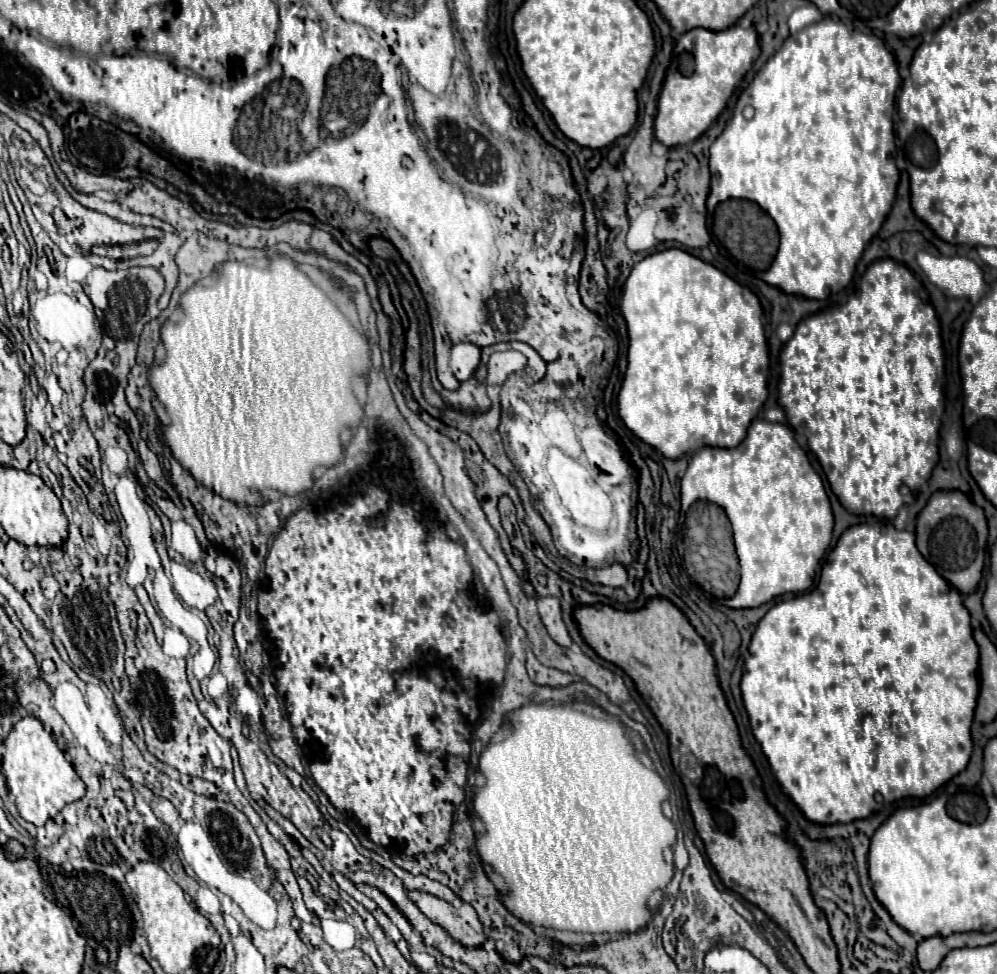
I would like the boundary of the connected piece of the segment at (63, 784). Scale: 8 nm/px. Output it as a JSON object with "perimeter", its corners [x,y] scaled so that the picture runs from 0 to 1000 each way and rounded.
{"perimeter":[[[36,736],[20,738],[4,759],[4,767],[6,771],[2,777],[2,792],[22,841],[34,845],[36,849],[42,849],[48,841],[56,839],[56,835],[60,835],[68,824],[84,818],[86,810],[82,800],[64,779],[64,771],[58,769],[54,757],[42,746]]]}

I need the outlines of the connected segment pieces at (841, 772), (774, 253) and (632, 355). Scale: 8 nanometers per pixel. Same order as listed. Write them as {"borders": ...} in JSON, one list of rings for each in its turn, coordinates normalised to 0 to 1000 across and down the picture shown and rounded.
{"borders":[[[[895,537],[857,539],[845,547],[839,562],[829,569],[828,575],[822,586],[820,603],[816,607],[794,613],[790,617],[782,617],[762,636],[750,664],[754,675],[748,677],[746,695],[742,699],[744,720],[752,738],[754,753],[762,763],[776,798],[780,800],[786,814],[806,835],[806,839],[820,847],[867,841],[883,833],[889,824],[897,824],[909,818],[927,820],[957,796],[961,796],[969,787],[975,773],[973,744],[981,716],[981,664],[975,656],[973,631],[965,621],[963,609],[955,605],[921,568],[917,560],[917,547],[899,545]]],[[[826,17],[824,22],[810,26],[808,30],[800,32],[798,36],[792,36],[786,42],[784,50],[778,52],[768,63],[768,67],[758,75],[754,85],[744,93],[744,98],[740,100],[740,106],[736,110],[736,118],[734,118],[732,126],[728,128],[724,139],[712,151],[714,186],[712,186],[712,198],[708,204],[708,213],[710,213],[710,217],[714,217],[718,213],[716,221],[714,221],[714,241],[718,243],[718,247],[726,256],[730,256],[730,260],[734,264],[738,264],[744,272],[752,274],[756,280],[758,280],[758,276],[769,276],[760,284],[766,291],[770,291],[790,303],[826,309],[832,305],[832,301],[837,303],[837,301],[845,299],[853,291],[867,254],[883,237],[899,202],[901,174],[899,174],[899,167],[895,161],[897,159],[895,110],[897,110],[897,100],[899,100],[901,87],[903,87],[903,79],[901,79],[897,56],[877,36],[867,36],[865,32],[851,30],[847,24],[837,22],[832,17]]],[[[670,256],[670,258],[650,262],[632,278],[632,284],[626,291],[626,303],[624,303],[622,317],[624,317],[624,325],[628,330],[628,338],[630,338],[630,377],[626,383],[624,397],[620,401],[620,426],[622,426],[624,434],[630,436],[632,443],[640,451],[654,457],[658,463],[662,463],[668,471],[682,471],[704,459],[738,459],[738,457],[742,457],[742,453],[748,449],[748,440],[750,440],[752,432],[756,430],[756,426],[762,422],[762,418],[768,412],[768,397],[766,397],[768,385],[762,379],[770,379],[770,352],[766,346],[764,315],[762,315],[760,305],[752,297],[742,295],[730,282],[726,282],[724,278],[720,278],[714,272],[708,272],[700,264],[696,264],[684,256]]]]}

